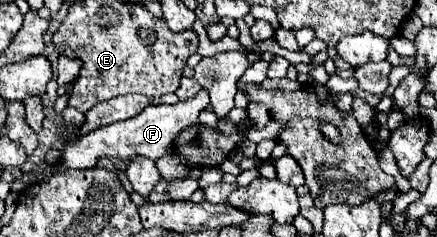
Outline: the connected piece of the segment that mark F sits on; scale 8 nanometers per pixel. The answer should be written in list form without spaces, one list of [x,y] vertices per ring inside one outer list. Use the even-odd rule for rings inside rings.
[[[202,89],[194,99],[188,101],[178,101],[174,105],[150,105],[146,107],[142,113],[138,113],[136,117],[128,119],[128,121],[118,121],[112,125],[106,125],[102,129],[96,129],[88,135],[84,135],[80,141],[70,143],[64,147],[64,159],[58,171],[66,171],[66,169],[90,169],[96,165],[98,157],[122,157],[122,159],[130,159],[134,155],[144,155],[152,161],[156,161],[158,157],[162,157],[164,153],[168,153],[176,141],[176,137],[180,135],[180,131],[184,131],[186,127],[196,125],[198,121],[198,113],[210,103],[208,99],[208,91]]]

